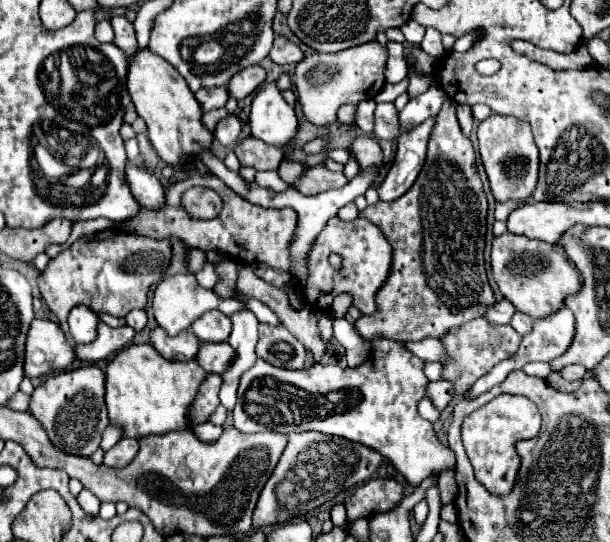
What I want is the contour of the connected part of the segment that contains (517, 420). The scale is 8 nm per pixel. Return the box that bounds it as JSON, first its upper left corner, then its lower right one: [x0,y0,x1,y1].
[461,394,541,496]

